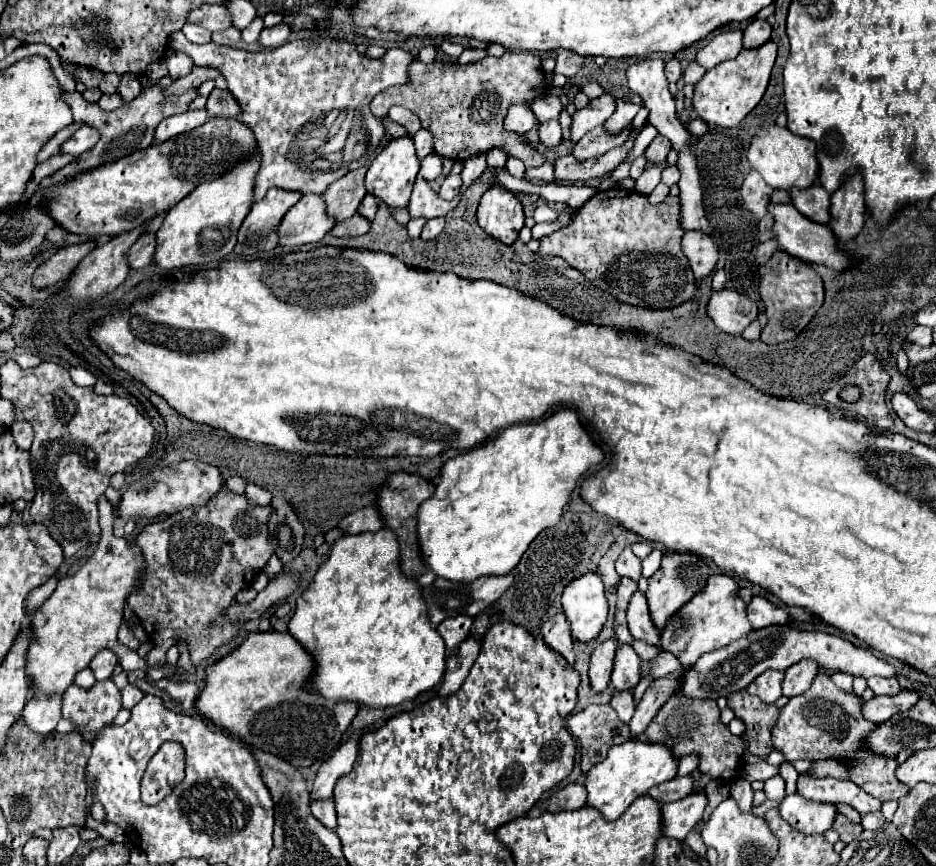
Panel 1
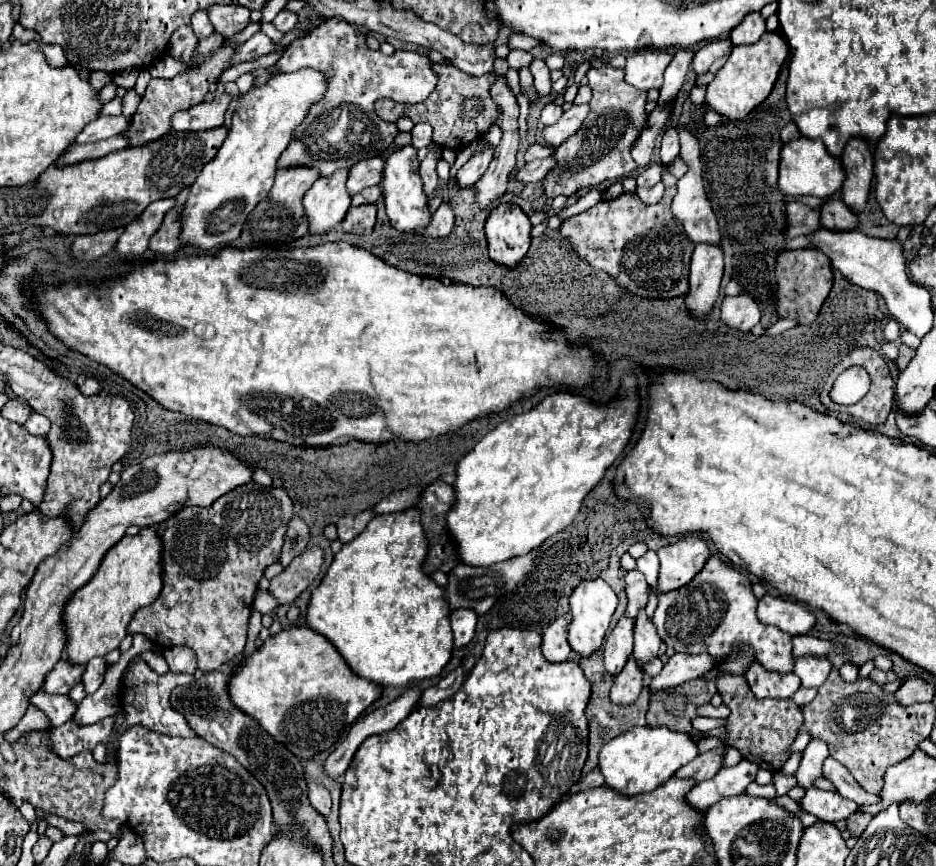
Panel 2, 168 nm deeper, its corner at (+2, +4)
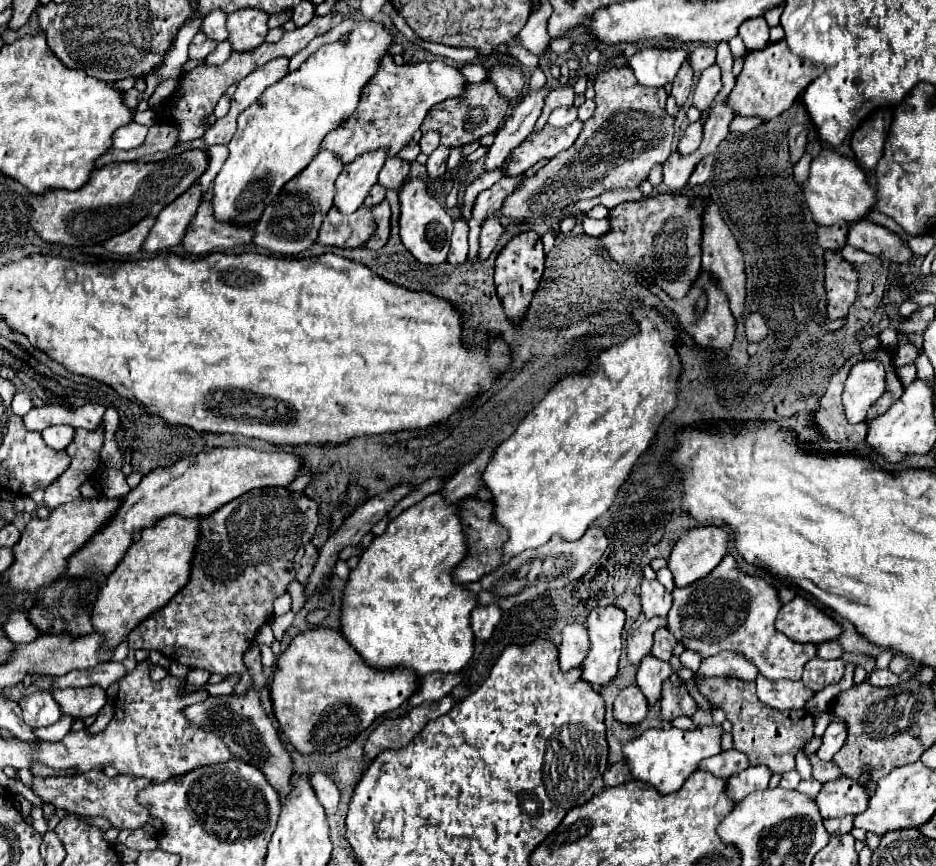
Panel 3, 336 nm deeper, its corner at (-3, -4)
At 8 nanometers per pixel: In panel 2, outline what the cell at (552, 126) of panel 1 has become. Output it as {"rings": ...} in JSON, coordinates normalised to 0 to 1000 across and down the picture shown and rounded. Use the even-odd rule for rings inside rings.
{"rings":[[[585,119],[585,121],[581,121],[581,126],[579,126],[577,140],[579,140],[581,144],[592,144],[592,142],[600,135],[600,130],[603,130],[600,124],[596,124],[596,121],[592,121],[592,119]]]}

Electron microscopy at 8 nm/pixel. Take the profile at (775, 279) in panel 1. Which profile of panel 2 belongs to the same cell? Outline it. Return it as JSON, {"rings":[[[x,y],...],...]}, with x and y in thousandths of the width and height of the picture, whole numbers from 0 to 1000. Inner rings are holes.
{"rings":[[[850,288],[838,294],[831,294],[829,306],[829,322],[831,322],[831,348],[829,357],[833,366],[850,368],[855,375],[863,375],[863,371],[872,371],[878,350],[882,348],[889,334],[889,306],[887,299],[874,288]]]}

